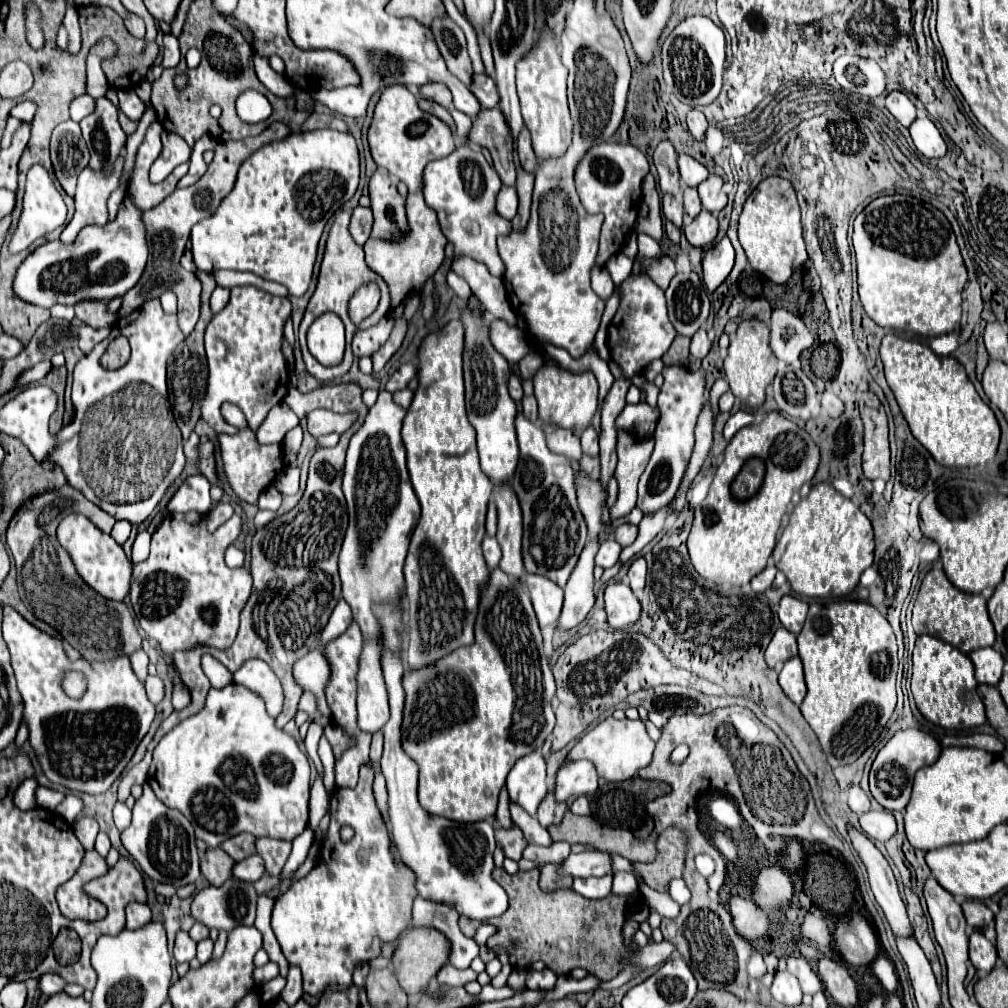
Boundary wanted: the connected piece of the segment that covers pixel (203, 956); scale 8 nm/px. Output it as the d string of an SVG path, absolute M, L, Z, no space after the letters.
M210 938L198 942L198 960L200 960L200 964L206 964L212 958L212 946L214 946L214 942Z

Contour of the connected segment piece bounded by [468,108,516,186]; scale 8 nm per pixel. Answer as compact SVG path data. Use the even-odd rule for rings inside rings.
M500 108L482 110L482 114L476 118L470 130L468 140L470 144L486 146L490 150L494 168L498 176L502 178L504 186L516 184L516 166L514 166L514 156L512 156L514 138Z

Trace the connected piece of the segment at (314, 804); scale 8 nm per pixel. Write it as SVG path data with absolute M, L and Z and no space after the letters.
M316 776L314 784L312 784L312 790L310 790L310 830L314 832L314 844L318 844L318 838L316 838L316 830L318 830L318 824L320 820L324 818L328 810L328 794L324 790L324 784L322 784L322 778Z

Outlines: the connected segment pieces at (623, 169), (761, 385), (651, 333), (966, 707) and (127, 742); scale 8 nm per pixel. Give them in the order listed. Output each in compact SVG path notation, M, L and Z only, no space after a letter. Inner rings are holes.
M604 142L602 146L592 146L592 150L588 150L582 162L578 164L576 186L578 186L580 202L590 214L596 214L596 212L604 214L600 252L596 258L598 266L604 266L610 256L620 252L626 236L632 232L634 222L638 218L640 184L646 174L648 174L648 160L638 148L630 144Z
M744 320L740 322L734 340L730 342L728 356L724 360L726 378L730 384L730 390L736 398L742 400L748 408L760 408L764 404L766 386L774 380L778 366L778 358L774 358L774 352L770 350L770 330L760 320Z
M630 276L618 286L618 290L622 292L622 302L608 326L608 348L612 360L622 368L624 376L632 378L636 372L642 372L648 362L652 362L654 358L662 358L668 352L676 330L668 318L664 292L648 276Z
M918 636L912 653L911 691L922 716L942 728L974 728L986 722L984 704L977 693L978 682L970 658L958 648L934 638Z
M4 606L2 632L24 700L24 720L30 726L30 744L44 774L50 782L62 784L74 792L106 792L130 762L156 714L144 684L130 666L130 658L120 656L106 662L72 662L66 656L60 638L42 632L10 606ZM66 670L80 670L88 678L88 692L82 700L66 698L62 692L60 678Z

